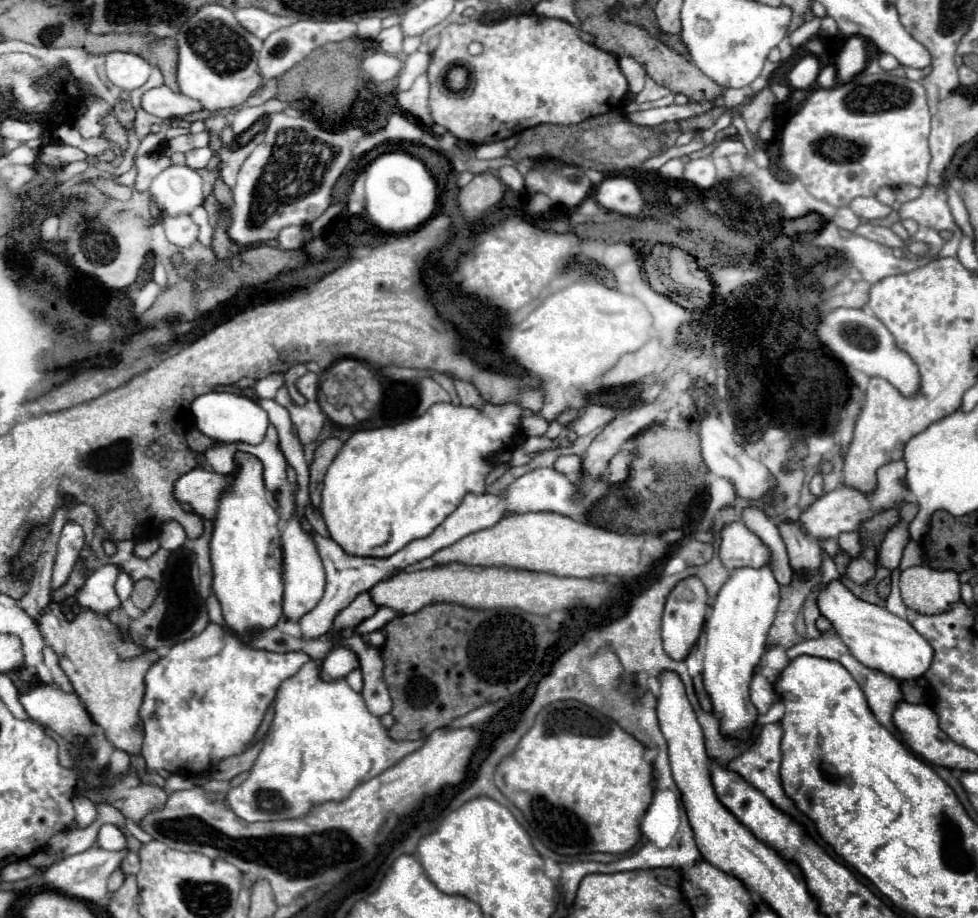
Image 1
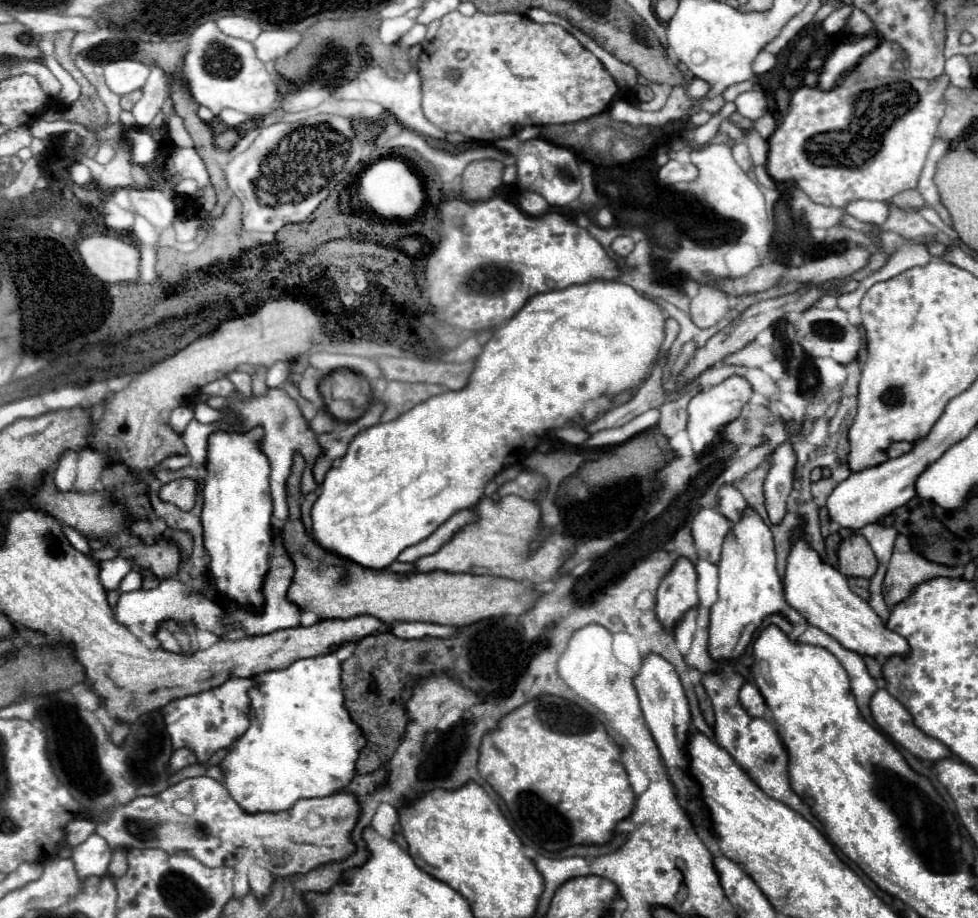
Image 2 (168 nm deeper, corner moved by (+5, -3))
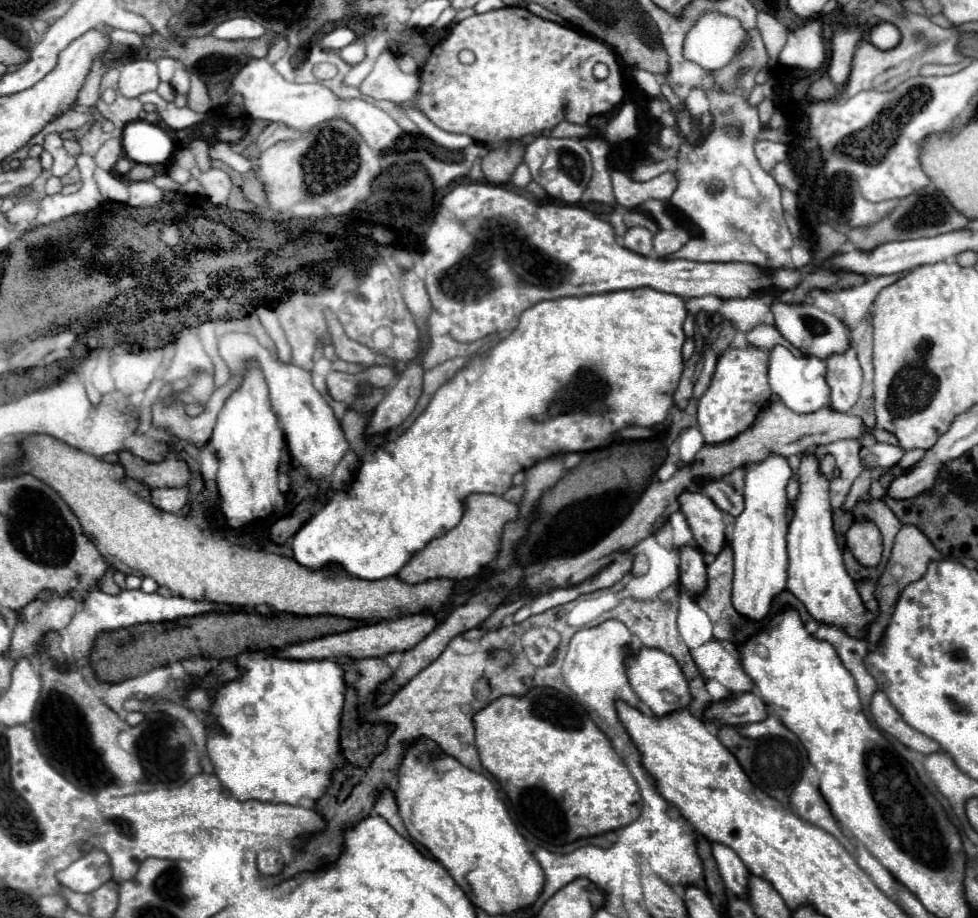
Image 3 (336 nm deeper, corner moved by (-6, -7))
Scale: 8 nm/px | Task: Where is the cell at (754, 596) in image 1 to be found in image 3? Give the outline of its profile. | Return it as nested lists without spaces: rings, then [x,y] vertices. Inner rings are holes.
[[[768,455],[758,463],[744,467],[744,511],[736,517],[734,533],[730,537],[734,549],[734,589],[732,603],[738,613],[750,619],[764,619],[770,611],[772,599],[786,589],[786,485],[792,477],[788,459],[782,455]]]

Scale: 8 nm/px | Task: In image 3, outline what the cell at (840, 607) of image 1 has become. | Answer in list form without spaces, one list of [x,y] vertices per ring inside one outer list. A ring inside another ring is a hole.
[[[816,447],[808,449],[802,453],[800,465],[798,465],[798,473],[796,473],[796,481],[798,481],[798,497],[792,501],[792,519],[788,523],[788,535],[786,535],[786,543],[788,543],[788,581],[786,587],[806,605],[808,613],[826,625],[838,625],[842,627],[848,635],[852,637],[864,637],[868,623],[864,619],[866,607],[864,603],[860,603],[860,595],[858,595],[858,587],[852,581],[852,577],[846,573],[844,561],[842,561],[842,551],[838,547],[836,541],[836,533],[834,533],[834,523],[832,523],[832,507],[830,507],[830,481],[828,477],[820,471],[820,461],[816,457]]]

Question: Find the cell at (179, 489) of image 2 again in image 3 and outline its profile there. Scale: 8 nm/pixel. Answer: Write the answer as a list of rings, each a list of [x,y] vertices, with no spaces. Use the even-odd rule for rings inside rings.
[[[156,489],[150,497],[158,509],[168,513],[178,513],[184,507],[184,489]]]

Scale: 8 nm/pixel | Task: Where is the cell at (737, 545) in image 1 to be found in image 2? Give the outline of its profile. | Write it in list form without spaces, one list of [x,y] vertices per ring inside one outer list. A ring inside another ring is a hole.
[[[701,509],[691,525],[695,547],[701,559],[717,565],[721,559],[721,547],[731,533],[733,523],[725,519],[717,509]]]

